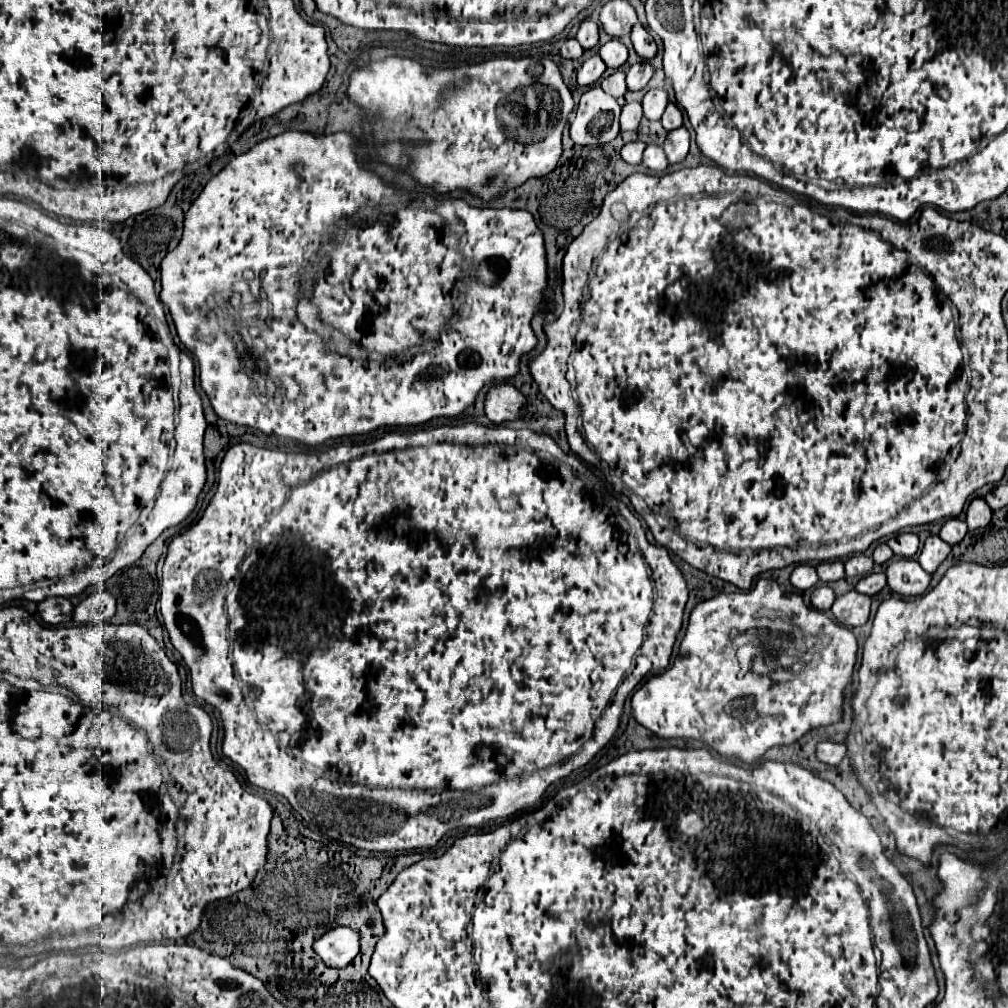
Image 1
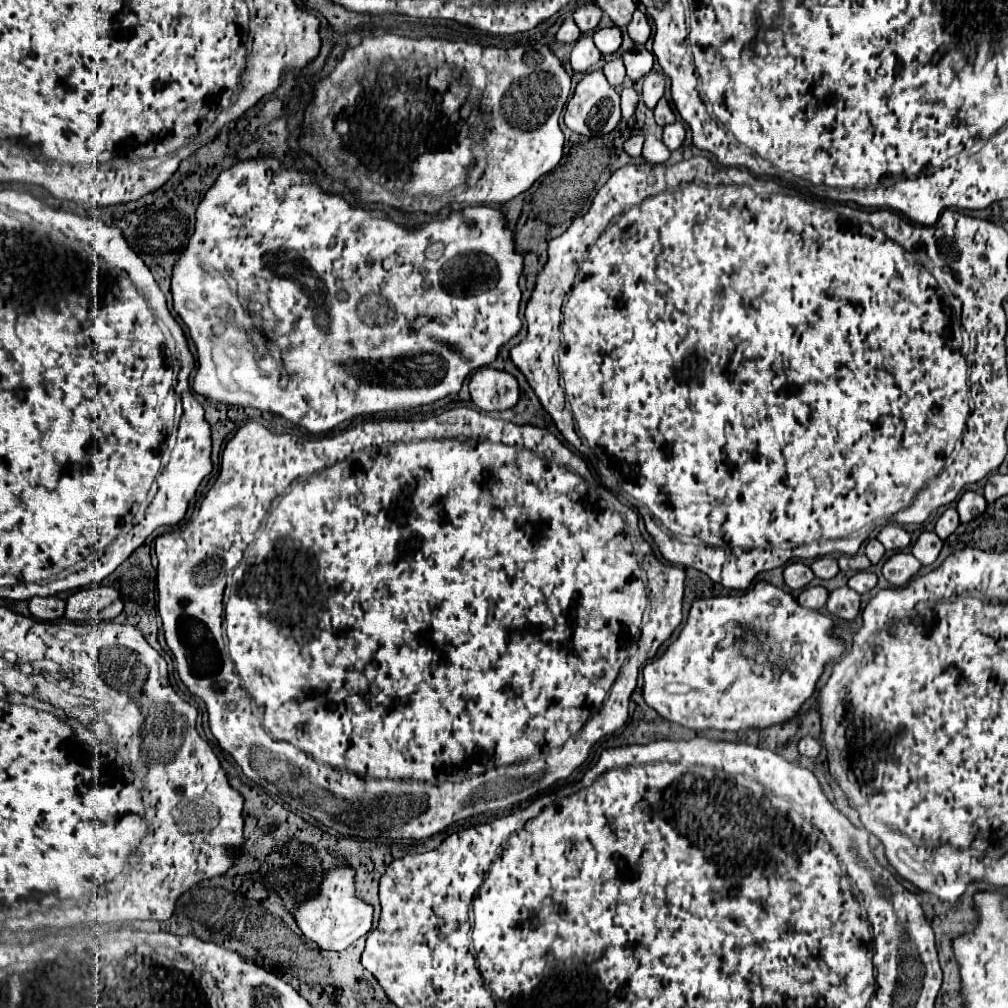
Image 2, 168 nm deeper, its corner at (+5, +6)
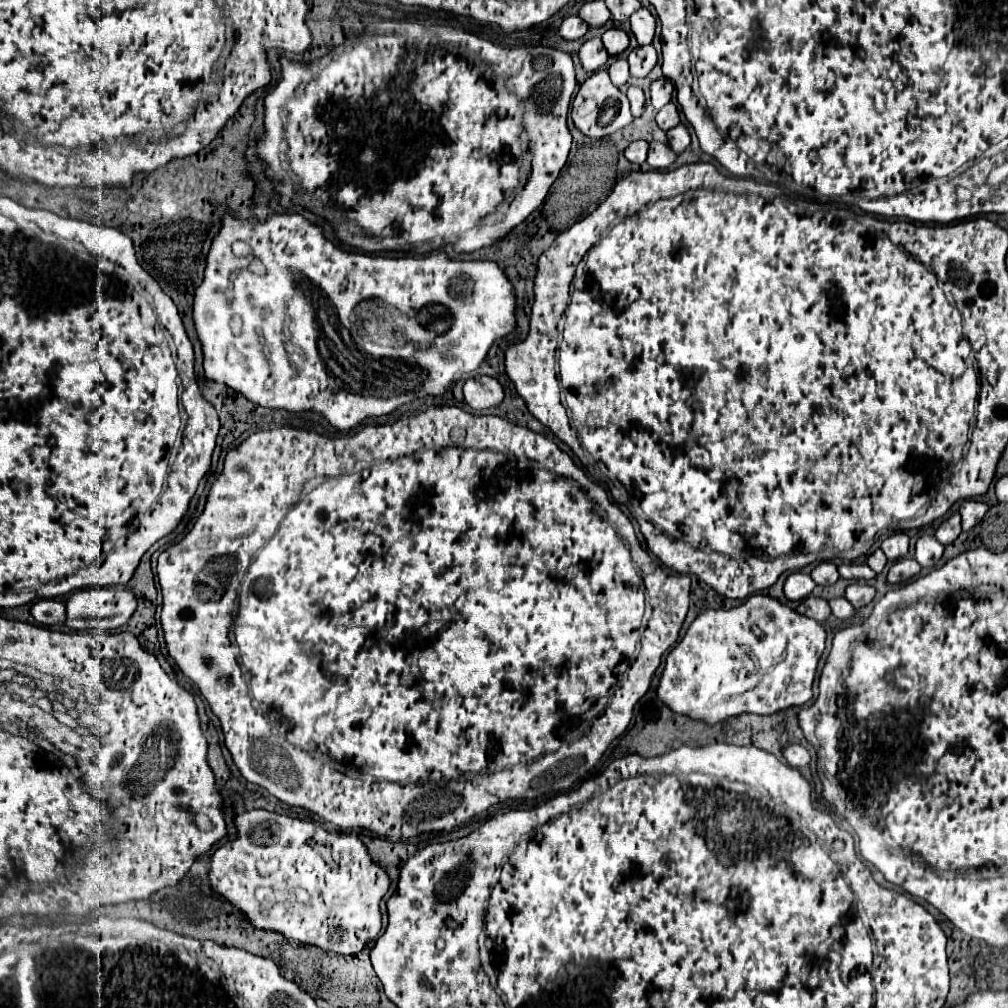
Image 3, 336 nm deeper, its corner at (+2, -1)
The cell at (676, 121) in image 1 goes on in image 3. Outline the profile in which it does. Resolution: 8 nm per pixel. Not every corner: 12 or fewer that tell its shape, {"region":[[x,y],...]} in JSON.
{"region":[[673,102],[661,108],[657,124],[665,132],[679,124]]}

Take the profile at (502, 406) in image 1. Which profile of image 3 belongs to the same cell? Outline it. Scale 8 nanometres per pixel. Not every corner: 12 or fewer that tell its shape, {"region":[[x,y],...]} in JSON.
{"region":[[481,374],[467,378],[465,402],[487,410],[505,400],[503,386]]}

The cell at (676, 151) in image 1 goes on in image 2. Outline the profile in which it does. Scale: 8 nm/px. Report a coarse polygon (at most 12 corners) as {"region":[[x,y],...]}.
{"region":[[682,123],[664,127],[662,141],[676,151],[684,141]]}

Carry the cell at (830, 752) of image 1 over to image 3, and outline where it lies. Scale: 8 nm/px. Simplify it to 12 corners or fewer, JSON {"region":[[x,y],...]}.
{"region":[[799,744],[785,750],[789,766],[801,768],[809,764],[811,754]]}

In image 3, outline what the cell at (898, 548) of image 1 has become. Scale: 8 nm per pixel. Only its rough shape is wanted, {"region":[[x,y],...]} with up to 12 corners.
{"region":[[903,532],[883,540],[881,550],[889,560],[903,558],[909,538]]}

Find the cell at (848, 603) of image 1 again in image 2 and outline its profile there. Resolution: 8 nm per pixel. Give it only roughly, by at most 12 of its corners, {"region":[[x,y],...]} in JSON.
{"region":[[850,587],[834,589],[826,607],[852,621],[860,611],[860,595]]}

